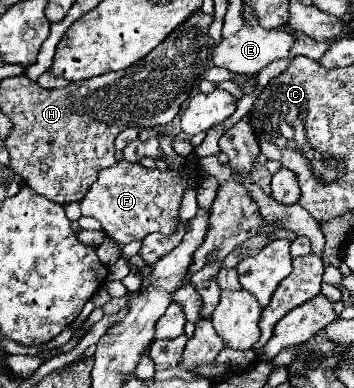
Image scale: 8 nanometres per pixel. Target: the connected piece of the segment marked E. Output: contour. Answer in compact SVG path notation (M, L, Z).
M249 22L245 24L237 34L223 38L211 54L211 62L217 68L225 68L233 74L257 74L261 72L269 62L279 60L279 58L287 58L291 44L295 42L291 30L263 30L257 22Z

